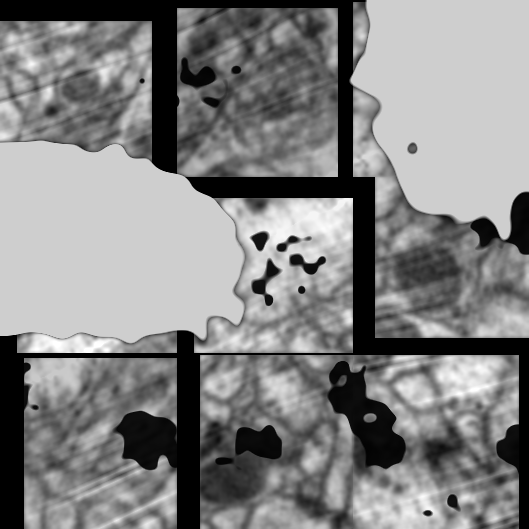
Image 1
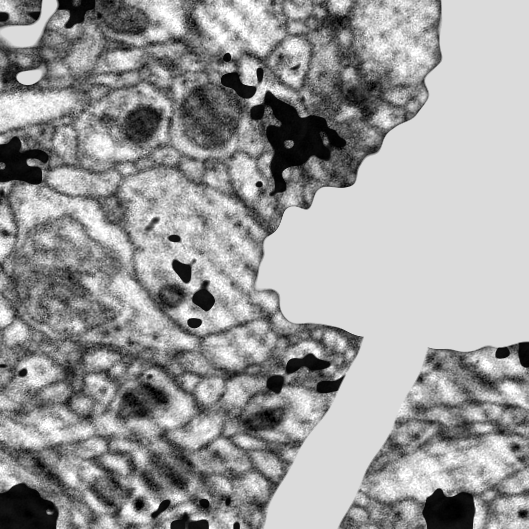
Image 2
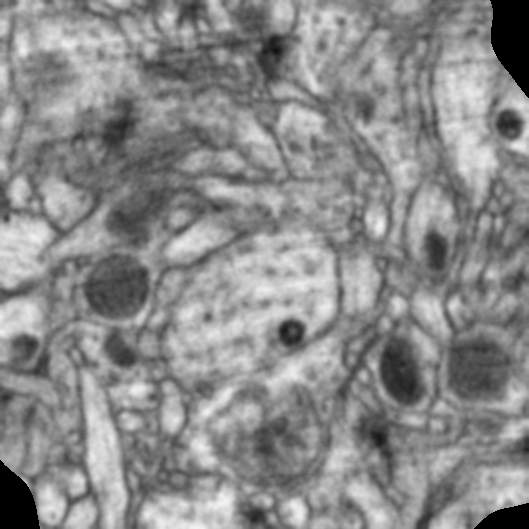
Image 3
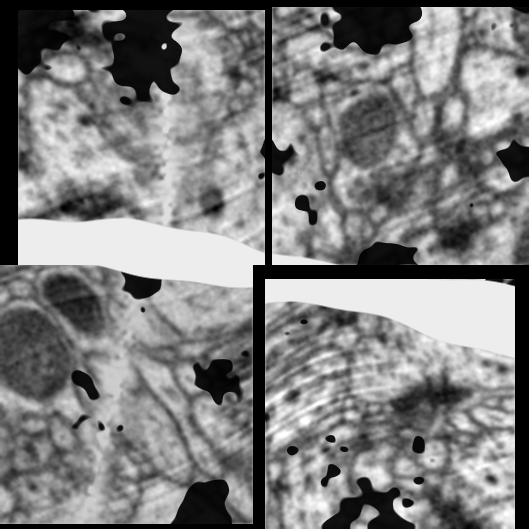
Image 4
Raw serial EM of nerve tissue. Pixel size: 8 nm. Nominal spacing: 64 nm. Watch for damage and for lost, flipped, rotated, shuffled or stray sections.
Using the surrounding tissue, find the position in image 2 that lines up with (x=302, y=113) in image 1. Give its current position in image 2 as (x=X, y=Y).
(x=64, y=253)

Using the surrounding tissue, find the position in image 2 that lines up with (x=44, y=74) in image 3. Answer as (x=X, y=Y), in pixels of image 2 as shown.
(x=383, y=6)

